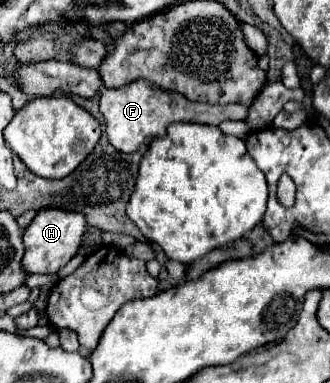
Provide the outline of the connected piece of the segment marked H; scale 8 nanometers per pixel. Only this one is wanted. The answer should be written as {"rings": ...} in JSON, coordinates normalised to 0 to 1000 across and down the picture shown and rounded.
{"rings":[[[127,546],[103,567],[103,577],[73,598],[73,671],[67,671],[67,702],[97,713],[170,713],[188,702],[230,661],[248,629],[248,614],[261,603],[261,572],[248,556],[200,556],[194,546]]]}

